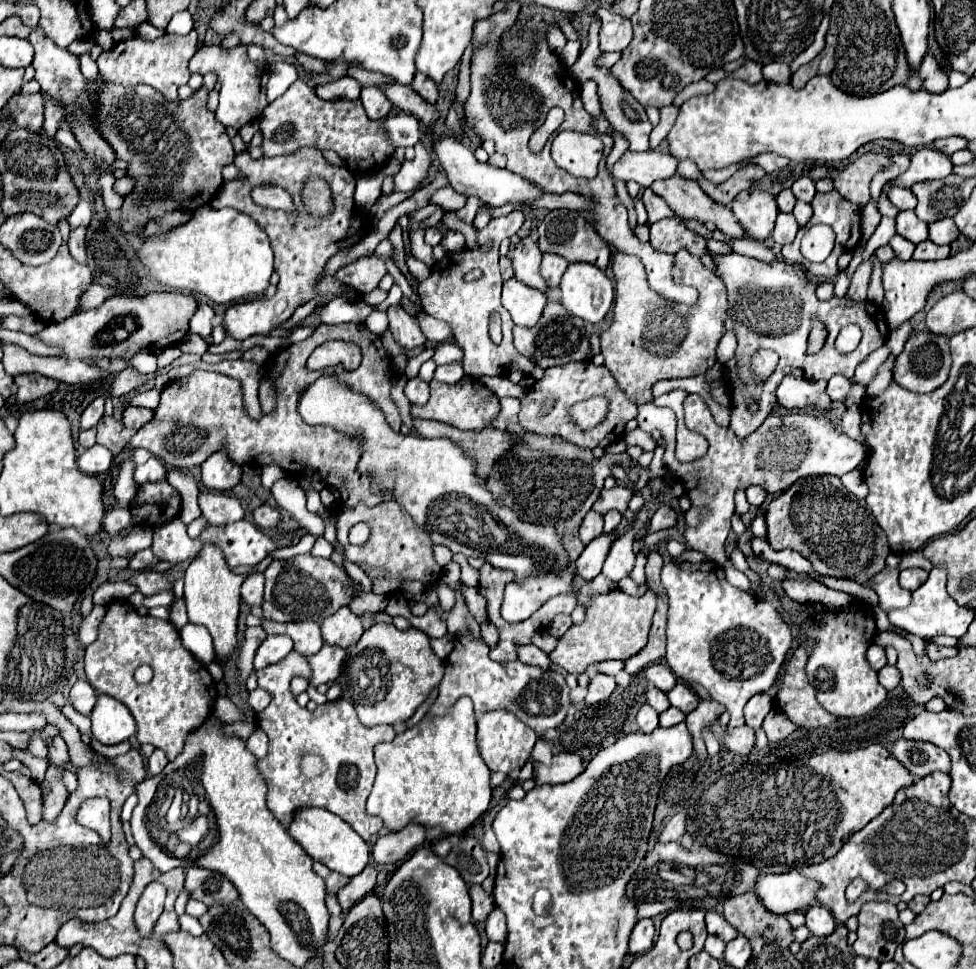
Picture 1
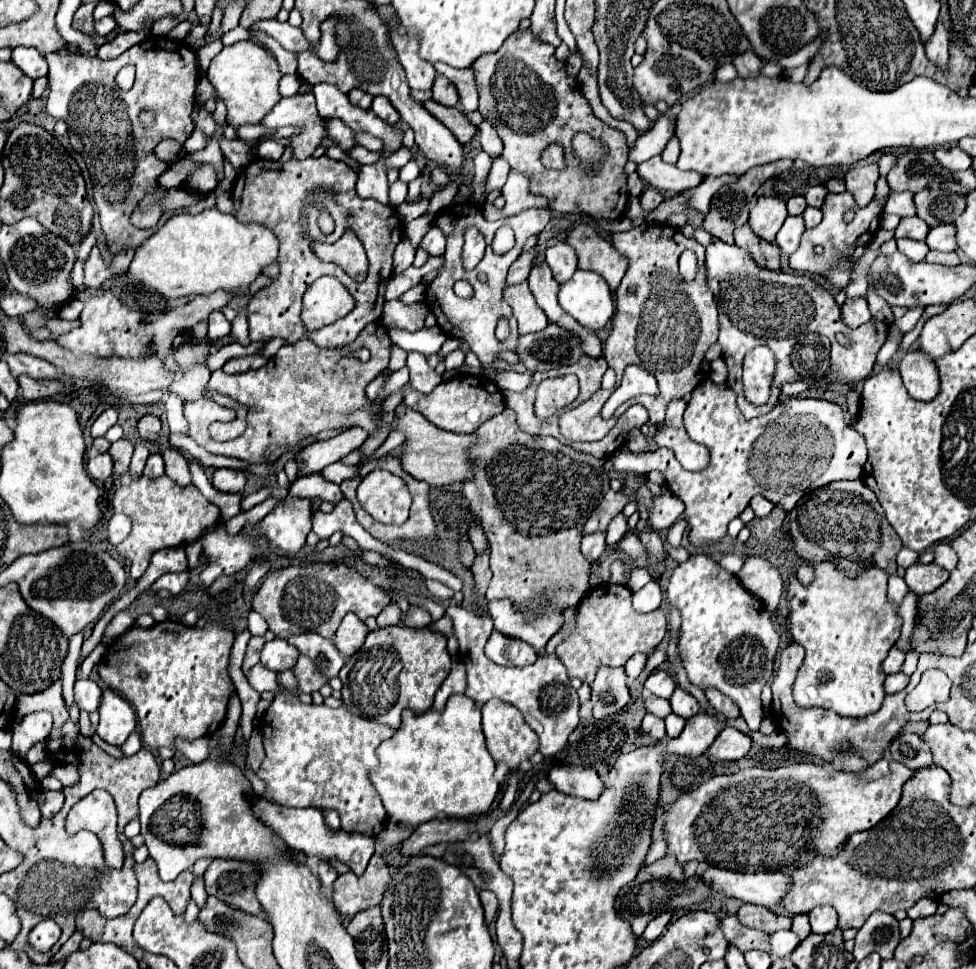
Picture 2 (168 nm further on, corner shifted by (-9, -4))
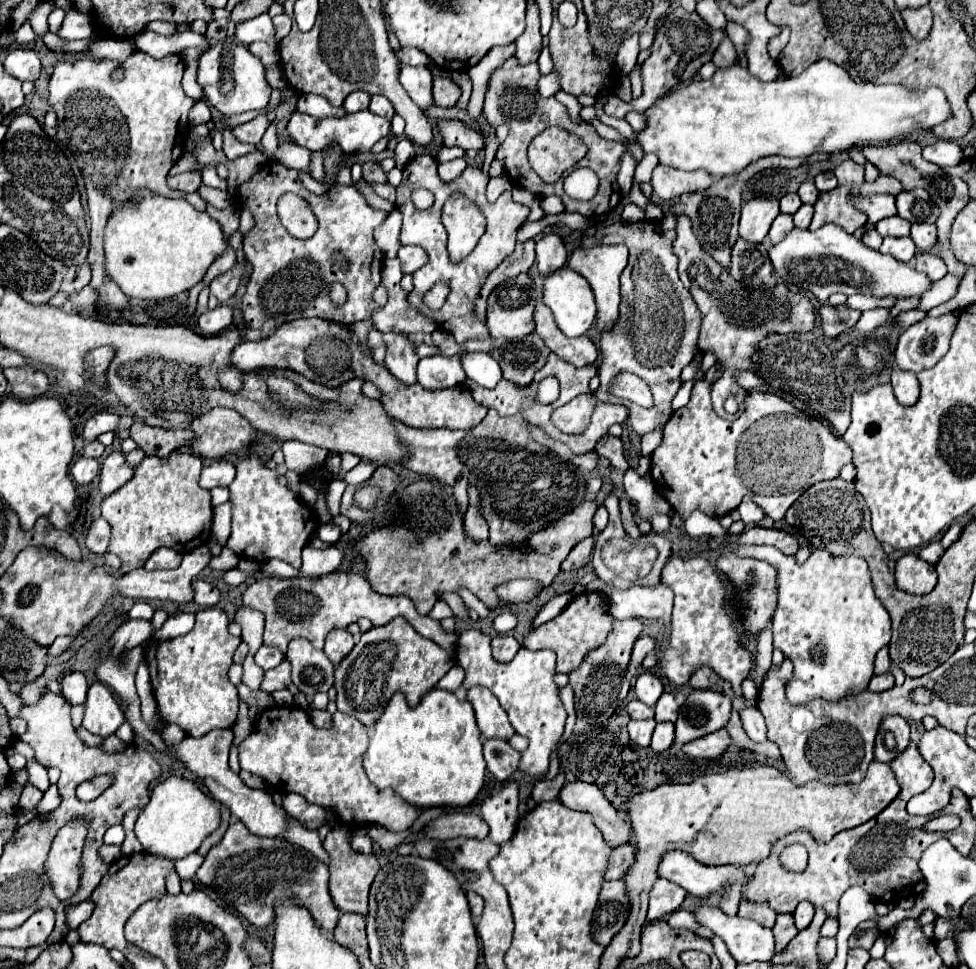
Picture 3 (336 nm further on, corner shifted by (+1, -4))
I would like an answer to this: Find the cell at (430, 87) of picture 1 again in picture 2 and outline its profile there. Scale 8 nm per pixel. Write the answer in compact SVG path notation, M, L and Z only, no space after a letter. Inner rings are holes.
M438 74L434 80L432 100L438 104L444 104L444 106L456 106L456 102L458 102L458 92L456 92L454 84L442 74Z

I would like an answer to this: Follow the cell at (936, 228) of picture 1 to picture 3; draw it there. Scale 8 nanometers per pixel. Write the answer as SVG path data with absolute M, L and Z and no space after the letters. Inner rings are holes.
M912 224L910 238L918 250L928 250L936 242L936 224Z

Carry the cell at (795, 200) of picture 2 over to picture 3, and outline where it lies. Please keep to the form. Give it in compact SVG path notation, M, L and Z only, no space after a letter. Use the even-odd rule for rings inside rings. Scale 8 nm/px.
M786 194L780 200L780 212L784 212L784 214L794 214L800 206L802 206L802 202L800 202L798 194Z

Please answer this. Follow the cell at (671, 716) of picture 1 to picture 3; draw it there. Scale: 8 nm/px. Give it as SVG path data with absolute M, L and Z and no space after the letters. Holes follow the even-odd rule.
M672 722L656 724L650 748L652 748L654 752L664 752L664 750L668 750L668 748L672 746L672 742L674 742L674 724L672 724Z

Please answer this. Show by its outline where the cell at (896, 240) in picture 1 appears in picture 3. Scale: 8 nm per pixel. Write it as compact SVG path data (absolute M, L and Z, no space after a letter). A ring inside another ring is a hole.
M904 236L904 238L884 238L884 242L880 246L880 252L890 254L890 256L894 256L900 262L910 262L910 258L916 252L916 246L914 246L910 236Z

